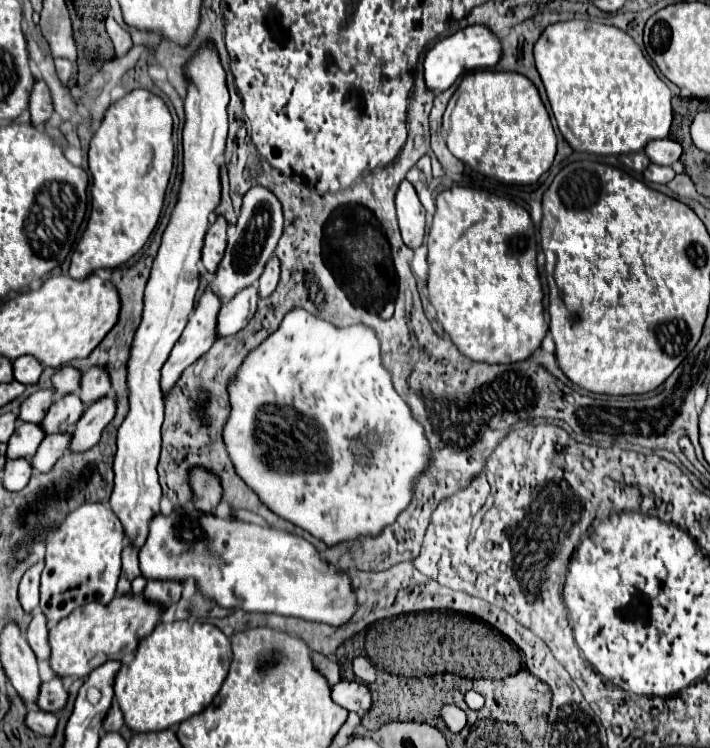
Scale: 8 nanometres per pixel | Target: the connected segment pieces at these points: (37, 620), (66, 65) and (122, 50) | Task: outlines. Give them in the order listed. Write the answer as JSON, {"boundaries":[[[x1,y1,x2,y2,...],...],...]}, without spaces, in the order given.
{"boundaries":[[[36,614,26,630,26,638,30,648,34,650,36,658,40,662,48,660,48,628,46,628,46,618,44,614]],[[56,58,54,66,56,66,56,74,58,74,58,80,62,82,62,86,68,86,68,82,74,76,74,64,66,58]],[[112,16,106,18,106,32,108,32,108,36,110,36,112,44,114,44,116,56,124,56,124,54,132,48,130,34,128,34,124,28,120,28]]]}

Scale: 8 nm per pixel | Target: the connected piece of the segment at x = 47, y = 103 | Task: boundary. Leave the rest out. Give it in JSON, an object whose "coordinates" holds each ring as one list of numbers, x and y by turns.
{"coordinates":[[34,80,34,88,30,94,30,114,32,114,32,124,36,128,42,128,44,122,52,116,54,108,52,108,52,98,50,98,50,90,46,86,44,80]]}

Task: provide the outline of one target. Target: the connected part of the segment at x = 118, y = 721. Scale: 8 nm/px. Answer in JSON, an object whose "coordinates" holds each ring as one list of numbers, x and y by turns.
{"coordinates":[[112,702,108,714,106,714,104,722,102,722,102,728,104,728,104,732,118,732,122,728,122,724,124,724,124,720,122,720,120,706,118,706,118,702]]}

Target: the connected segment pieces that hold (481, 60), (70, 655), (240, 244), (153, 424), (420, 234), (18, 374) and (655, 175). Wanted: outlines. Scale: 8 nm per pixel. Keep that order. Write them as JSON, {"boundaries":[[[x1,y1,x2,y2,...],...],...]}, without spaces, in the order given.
{"boundaries":[[[480,24,468,26,464,30,458,30,454,36,440,40,432,50,428,50,424,60,426,86,434,92,442,92,450,88,458,76,478,68,492,68,498,64,500,58,502,58,502,44,496,38,496,34,492,34,488,26,480,26]],[[134,594,116,596,110,604,90,602,88,606,76,608,68,618,60,620,56,628,50,630,50,666,58,678,64,676,88,676,94,668,108,660,120,660,132,648,136,650,140,638,148,636,152,628,160,622,164,608,146,598,136,598]],[[254,186,246,192,244,204,242,204,242,214,236,222,236,232,228,236,228,246,224,252,224,258,216,270,216,276,212,282,208,282,208,290,212,290,222,302,232,300,240,290,248,286,256,286,266,262,270,260,280,236,282,236,282,206,278,198,262,188]],[[206,46,194,56,186,68,188,96,184,102,184,170,176,206,164,230,162,244,154,258,150,278,144,290,142,322,130,346,126,364,126,384,130,410,118,428,118,452,114,458,114,490,110,508,120,518,126,538,134,546,142,546,148,536,150,520,160,512,162,490,158,484,156,464,160,456,160,426,164,418,164,402,160,390,160,368,166,362,172,346,180,338,194,310,194,296,198,290,198,262,208,230,208,216,220,204,220,166,216,160,226,150,228,134,228,88,224,68,220,66,214,48]],[[404,180,396,192,396,210,404,244,412,250,422,246,426,234,426,210,408,180]],[[20,356,14,360,14,378,22,384,36,384,42,370,42,364,34,356]],[[650,164,650,166,644,170,644,178,646,178,648,182,656,182,656,184,668,184,674,176,676,176,674,170,668,168,668,166]]]}

